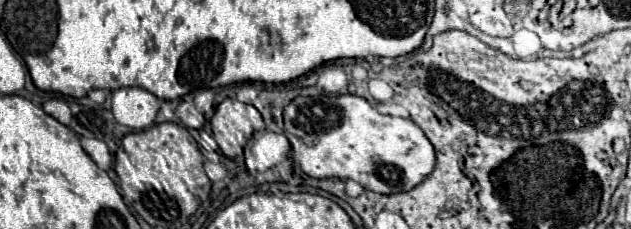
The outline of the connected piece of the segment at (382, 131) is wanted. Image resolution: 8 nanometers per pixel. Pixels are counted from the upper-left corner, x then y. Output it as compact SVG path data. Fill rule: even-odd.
M342 94L342 96L336 96L336 98L328 98L328 96L298 96L294 98L286 108L284 108L284 134L286 138L290 140L292 144L292 158L296 164L300 164L302 172L306 172L310 178L340 178L340 180L356 180L360 182L366 190L372 190L372 192L378 192L378 194L396 194L396 192L406 192L406 190L412 190L414 186L418 186L432 170L434 170L434 148L430 144L430 140L424 136L424 132L408 118L394 118L394 116L386 116L386 114L380 114L370 102L366 102L364 98L360 96L354 96L354 94Z

